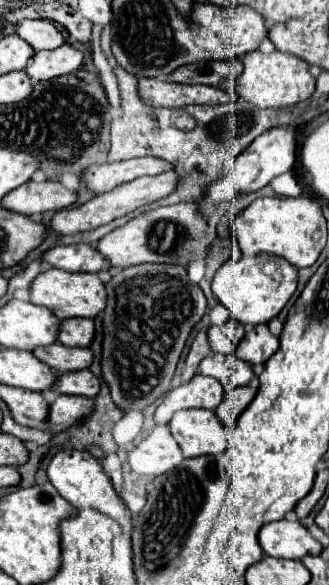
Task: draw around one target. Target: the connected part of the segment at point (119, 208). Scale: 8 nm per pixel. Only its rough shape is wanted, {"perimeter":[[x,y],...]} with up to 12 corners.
{"perimeter":[[175,171],[141,177],[51,217],[57,235],[91,231],[167,197]]}

